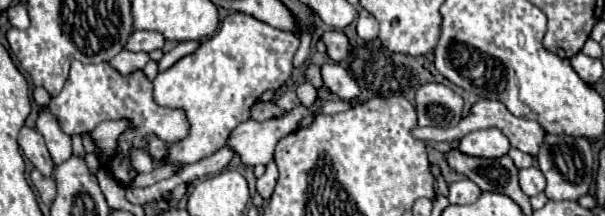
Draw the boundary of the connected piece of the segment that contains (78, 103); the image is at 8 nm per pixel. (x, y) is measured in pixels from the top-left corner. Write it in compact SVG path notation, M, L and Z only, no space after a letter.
M72 62L70 76L62 88L62 92L50 100L48 110L56 116L60 128L68 136L84 136L92 134L94 128L102 122L108 120L128 120L128 128L118 136L118 146L104 162L108 174L122 186L128 188L134 178L136 170L132 166L132 152L134 150L144 150L148 152L146 136L154 134L158 136L166 146L172 146L172 142L180 142L188 136L188 118L184 110L176 108L166 108L154 102L152 98L152 82L146 78L142 70L136 70L128 76L120 74L116 68L112 68L110 62L100 62L100 64L82 64L82 62Z

